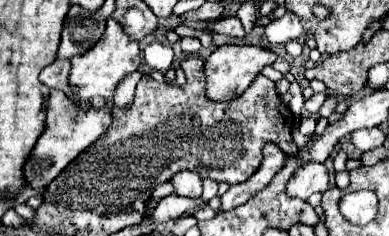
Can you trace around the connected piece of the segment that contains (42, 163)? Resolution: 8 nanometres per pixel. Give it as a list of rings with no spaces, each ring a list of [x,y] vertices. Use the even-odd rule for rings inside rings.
[[[51,90],[47,104],[45,132],[39,136],[37,144],[33,146],[29,160],[25,160],[25,184],[35,190],[45,188],[71,160],[75,160],[87,146],[91,146],[97,138],[101,138],[107,126],[111,124],[109,104],[111,102],[107,102],[98,110],[75,108],[75,104],[65,96],[65,92]]]

